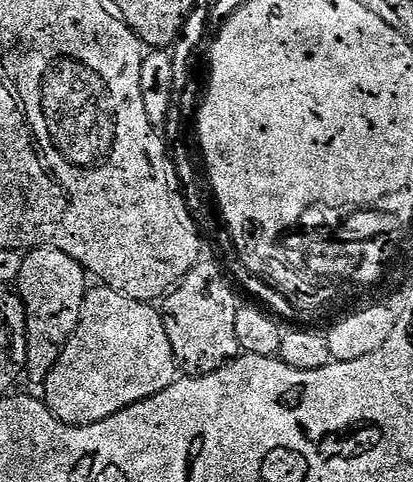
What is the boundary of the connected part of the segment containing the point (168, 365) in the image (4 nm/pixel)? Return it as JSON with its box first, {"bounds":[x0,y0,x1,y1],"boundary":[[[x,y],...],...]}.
{"bounds":[45,285,177,425],"boundary":[[[114,285],[102,286],[92,286],[81,329],[77,329],[77,337],[73,337],[69,349],[65,349],[65,358],[61,360],[57,373],[53,373],[51,380],[45,384],[45,398],[51,408],[61,418],[80,425],[102,423],[105,419],[111,419],[117,413],[153,398],[177,379],[175,351],[171,347],[169,329],[163,320],[162,310],[156,304],[154,307],[131,295],[135,293],[130,290]]]}

